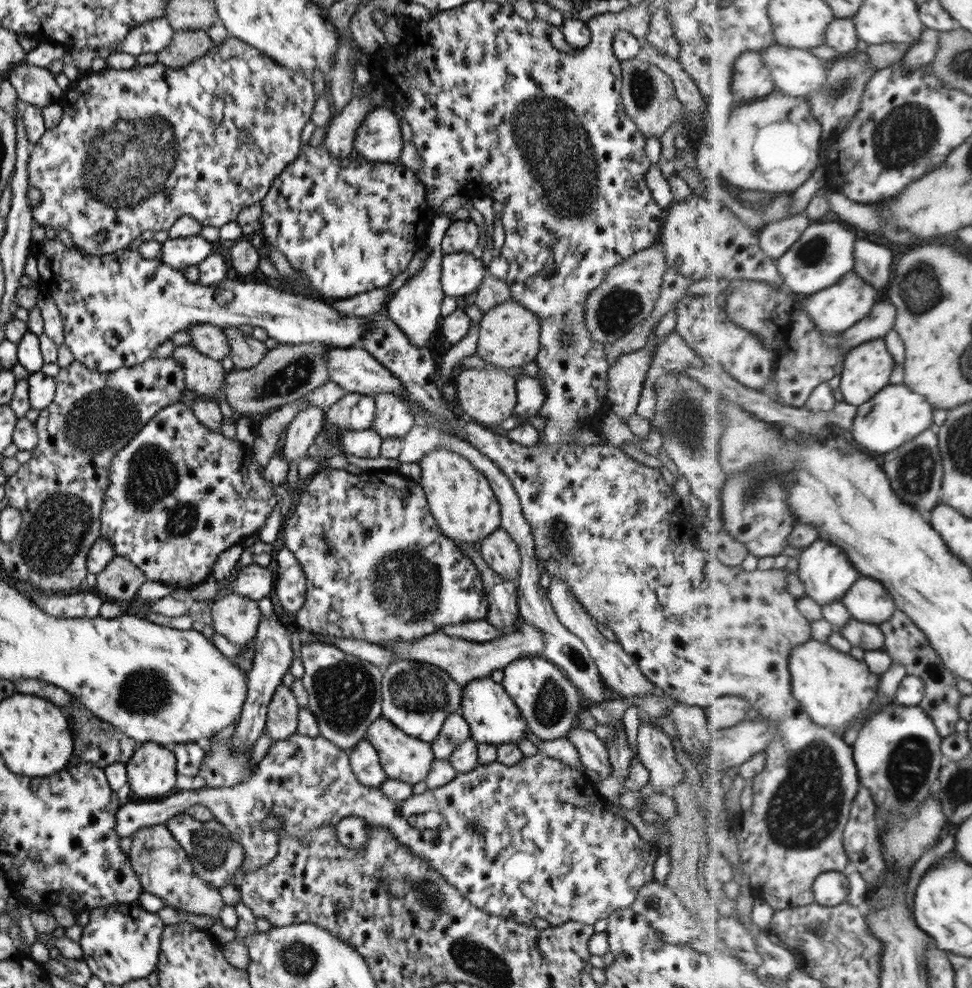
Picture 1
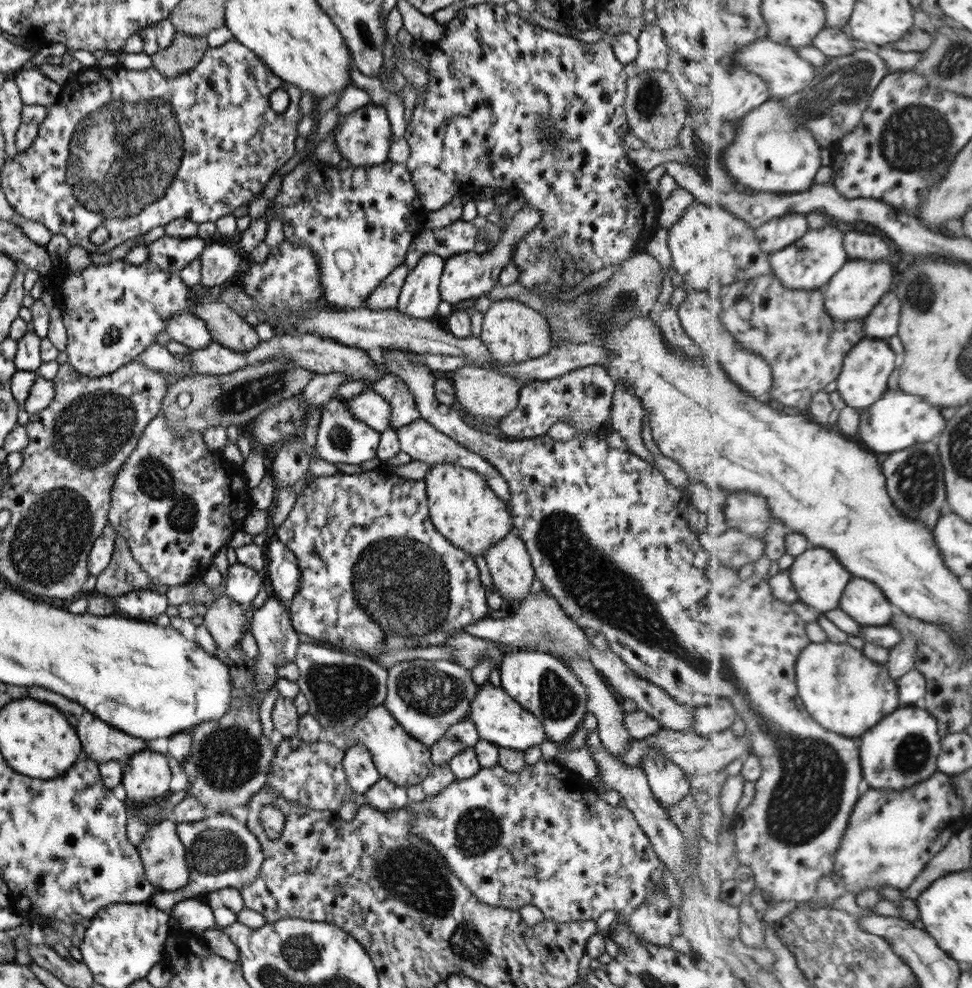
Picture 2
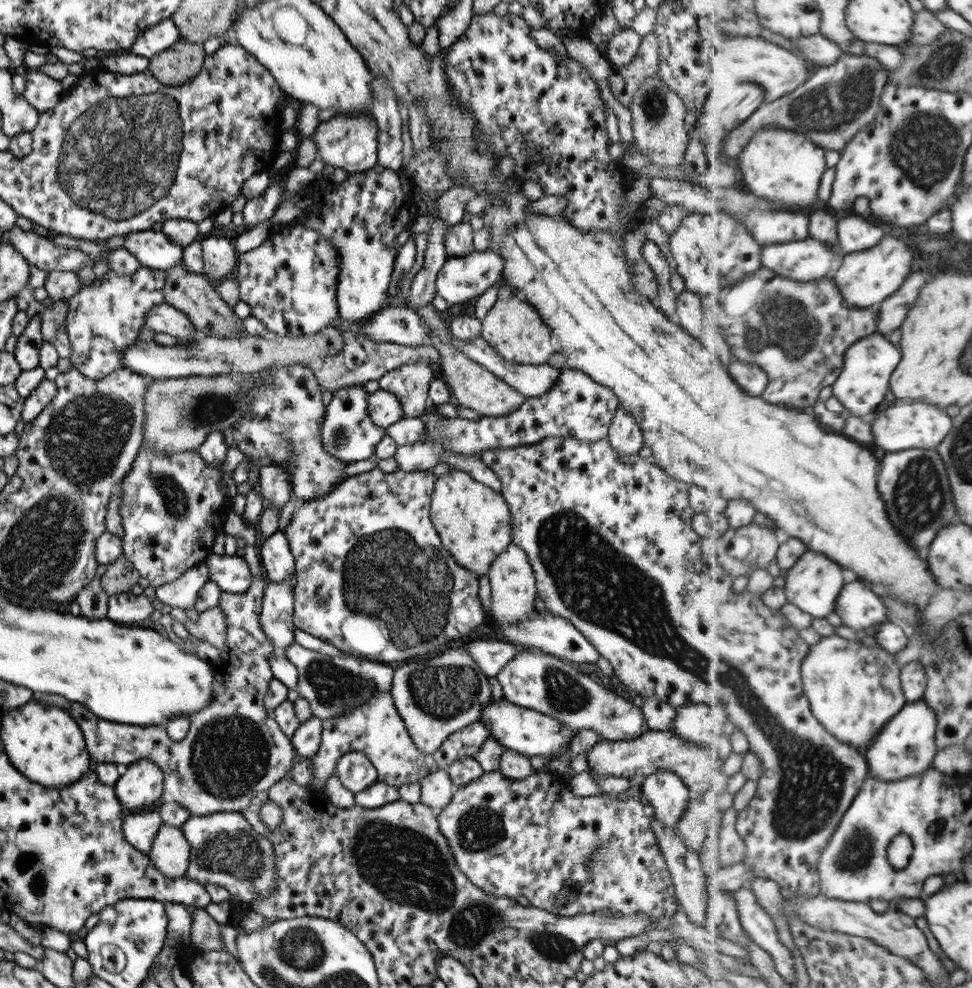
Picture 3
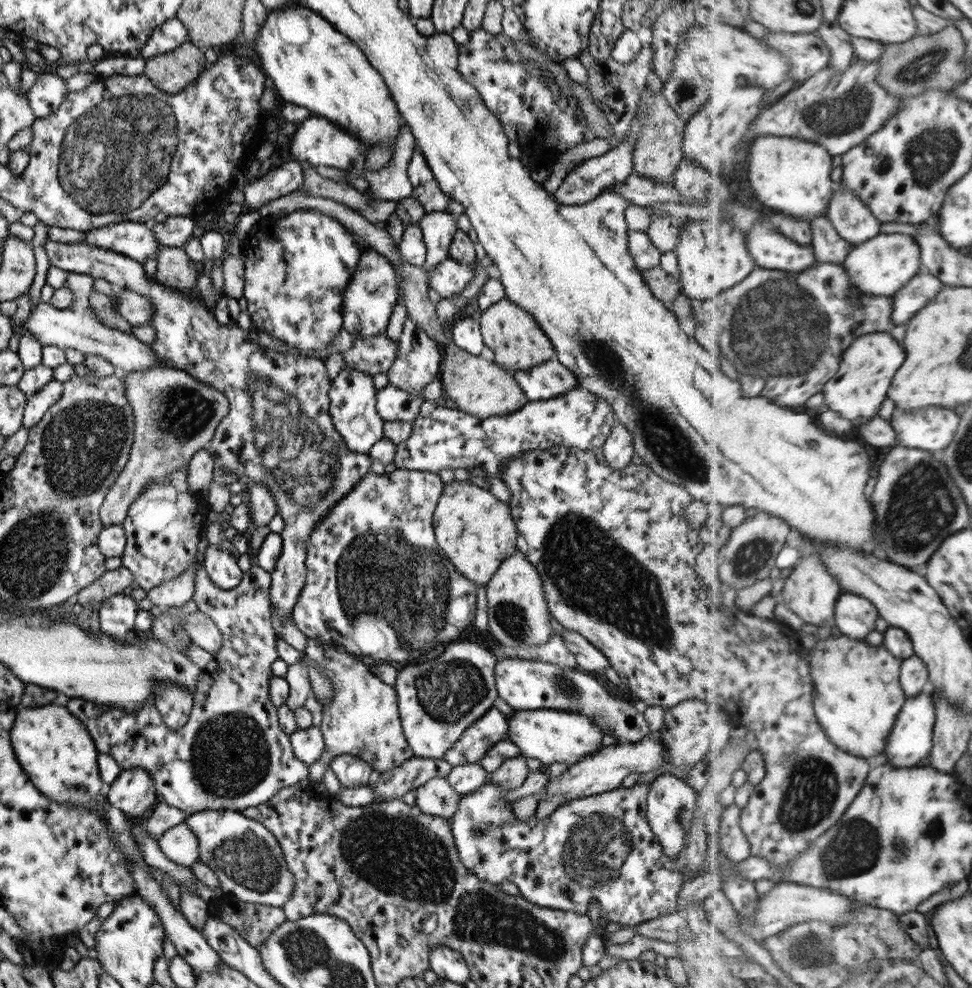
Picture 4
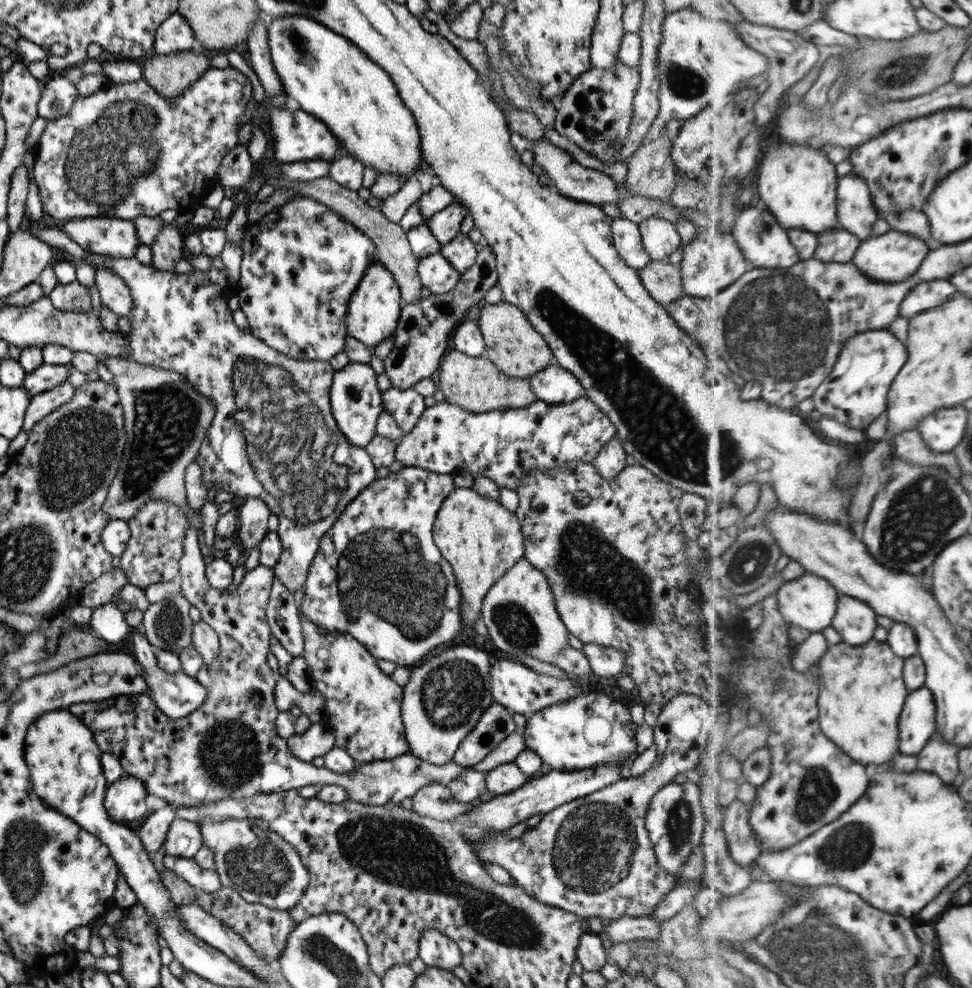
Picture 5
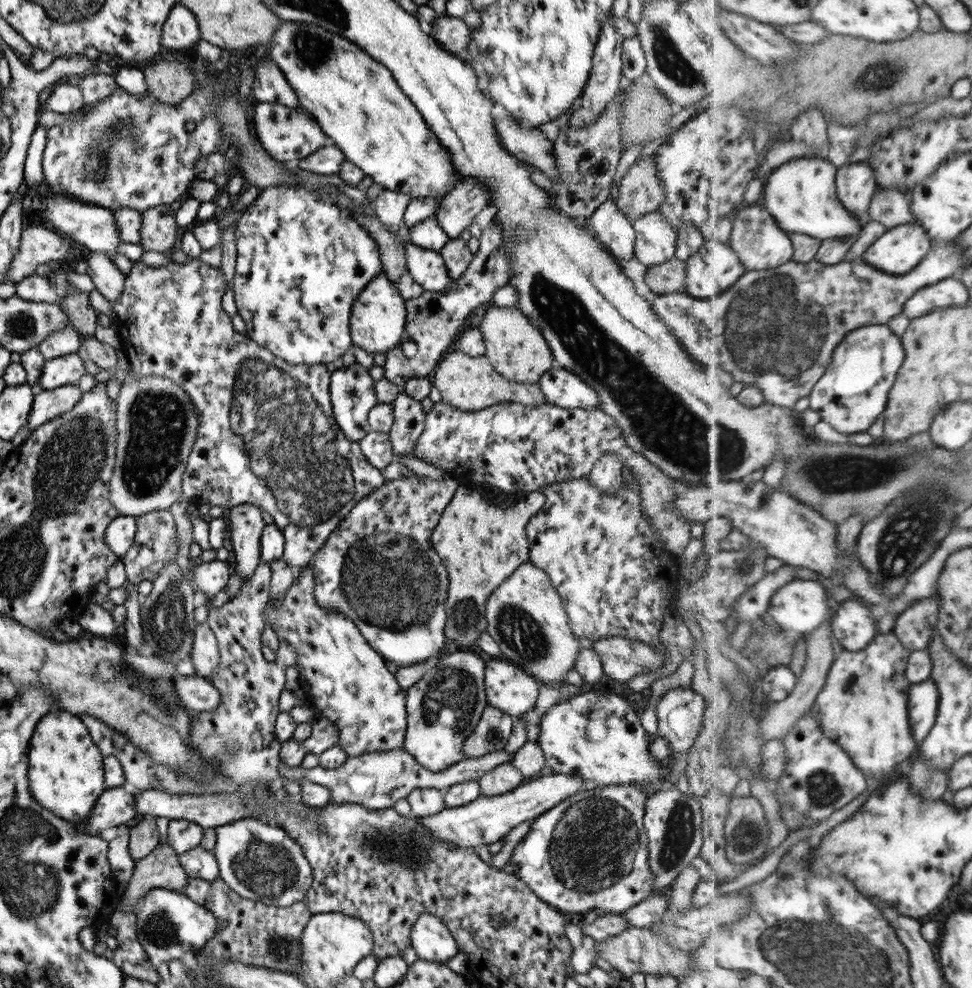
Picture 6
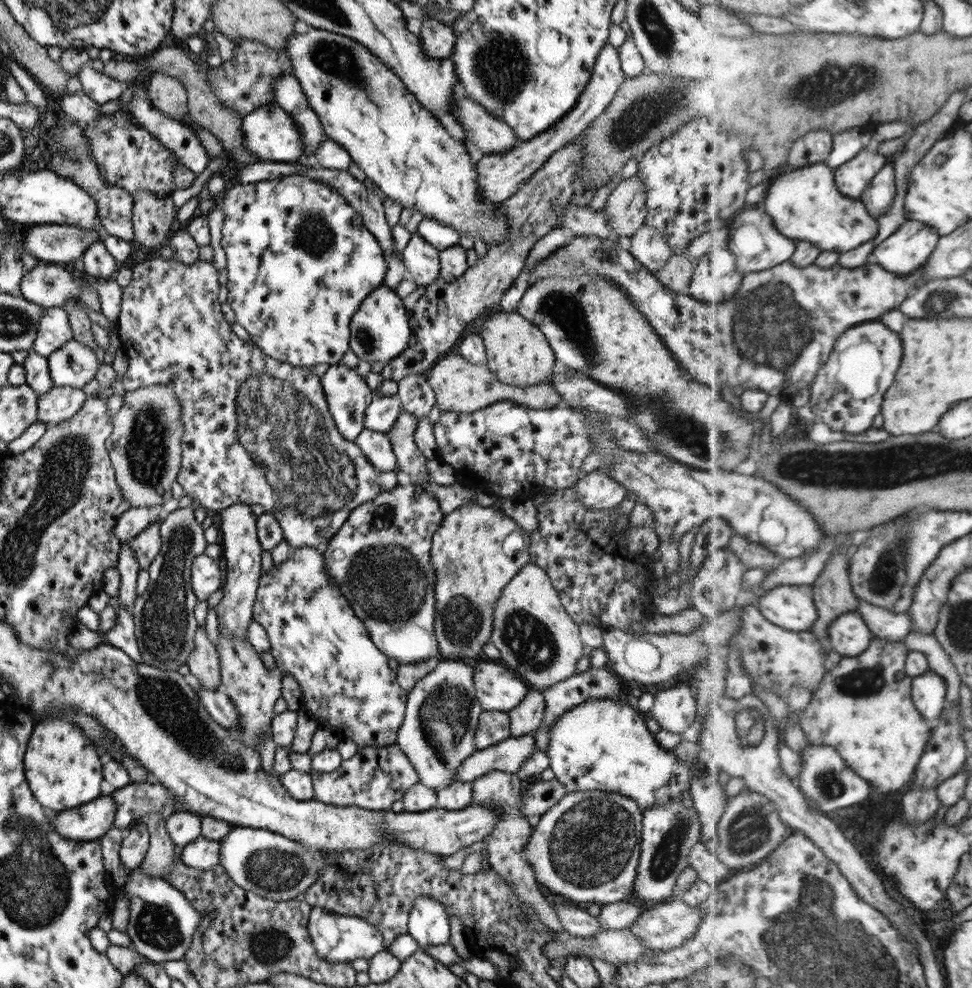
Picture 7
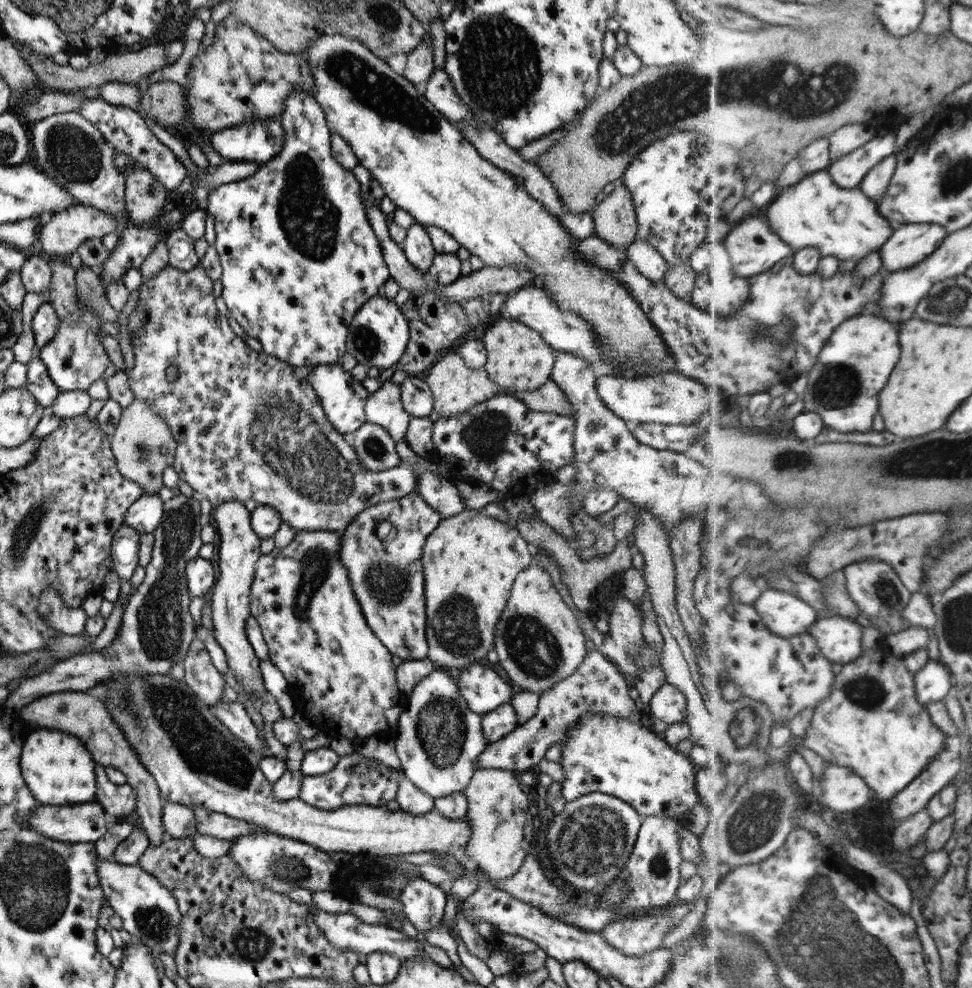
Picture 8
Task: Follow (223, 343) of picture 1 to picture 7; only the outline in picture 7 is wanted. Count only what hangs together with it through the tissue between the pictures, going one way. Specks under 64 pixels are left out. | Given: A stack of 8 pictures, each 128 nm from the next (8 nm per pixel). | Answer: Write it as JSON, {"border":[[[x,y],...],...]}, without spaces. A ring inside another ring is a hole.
{"border":[[[102,240],[90,244],[88,249],[83,251],[82,262],[84,262],[84,271],[96,280],[98,278],[106,281],[115,280],[121,266],[105,248]]]}

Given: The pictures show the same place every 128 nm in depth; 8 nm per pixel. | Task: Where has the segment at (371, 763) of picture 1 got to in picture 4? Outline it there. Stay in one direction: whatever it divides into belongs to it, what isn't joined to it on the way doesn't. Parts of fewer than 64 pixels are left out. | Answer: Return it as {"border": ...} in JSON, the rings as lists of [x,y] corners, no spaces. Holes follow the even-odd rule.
{"border":[[[350,754],[334,757],[329,766],[342,786],[346,787],[364,787],[374,774],[373,768],[365,760]]]}

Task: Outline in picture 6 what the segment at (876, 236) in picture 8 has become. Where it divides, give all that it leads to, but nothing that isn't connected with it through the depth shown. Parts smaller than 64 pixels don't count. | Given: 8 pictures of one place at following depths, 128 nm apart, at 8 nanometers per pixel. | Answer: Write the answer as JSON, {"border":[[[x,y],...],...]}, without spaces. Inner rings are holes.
{"border":[[[805,156],[789,161],[770,173],[762,204],[778,219],[781,228],[790,234],[809,235],[823,242],[852,239],[860,235],[866,223],[859,221],[842,202],[837,185],[839,170],[840,168],[824,156]]]}

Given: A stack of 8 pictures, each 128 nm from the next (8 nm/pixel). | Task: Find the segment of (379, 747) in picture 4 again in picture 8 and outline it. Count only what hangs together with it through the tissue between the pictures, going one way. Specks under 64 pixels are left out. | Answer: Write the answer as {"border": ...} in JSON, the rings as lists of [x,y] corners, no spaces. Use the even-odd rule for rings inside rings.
{"border":[[[329,530],[300,531],[295,534],[292,542],[285,547],[275,546],[266,554],[261,554],[255,564],[256,574],[254,574],[254,582],[252,582],[250,592],[250,609],[251,616],[262,629],[264,641],[269,649],[269,661],[280,670],[282,677],[287,680],[287,686],[295,704],[295,711],[318,732],[332,738],[346,738],[358,744],[366,736],[385,735],[390,728],[397,727],[400,714],[407,706],[408,696],[398,688],[397,667],[392,662],[393,655],[373,634],[373,630],[368,626],[364,616],[362,616],[358,600],[354,598],[346,567],[343,566],[340,560],[341,535]]]}

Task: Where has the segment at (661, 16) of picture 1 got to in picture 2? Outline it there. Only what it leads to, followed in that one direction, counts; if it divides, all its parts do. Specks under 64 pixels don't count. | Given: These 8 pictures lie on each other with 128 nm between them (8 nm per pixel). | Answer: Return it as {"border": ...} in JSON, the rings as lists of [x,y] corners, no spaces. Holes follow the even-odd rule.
{"border":[[[652,20],[645,25],[637,39],[638,56],[627,67],[628,76],[639,70],[666,70],[669,57],[668,43],[663,30]]]}

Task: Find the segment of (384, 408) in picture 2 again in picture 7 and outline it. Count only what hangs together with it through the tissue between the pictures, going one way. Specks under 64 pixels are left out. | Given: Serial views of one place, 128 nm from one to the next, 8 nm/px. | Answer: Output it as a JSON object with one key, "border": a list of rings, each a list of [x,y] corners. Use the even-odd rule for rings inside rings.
{"border":[[[402,410],[393,430],[387,433],[397,458],[399,470],[408,474],[411,481],[418,487],[431,480],[430,474],[426,470],[427,459],[414,443],[413,434],[419,420],[420,418]]]}

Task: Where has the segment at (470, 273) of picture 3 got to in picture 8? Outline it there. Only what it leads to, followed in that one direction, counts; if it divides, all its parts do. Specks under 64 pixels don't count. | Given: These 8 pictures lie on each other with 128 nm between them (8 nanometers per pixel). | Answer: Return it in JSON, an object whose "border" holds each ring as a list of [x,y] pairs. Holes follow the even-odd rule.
{"border":[[[416,222],[412,223],[412,226],[408,228],[402,248],[406,258],[417,270],[427,274],[437,252],[431,244],[426,227]]]}

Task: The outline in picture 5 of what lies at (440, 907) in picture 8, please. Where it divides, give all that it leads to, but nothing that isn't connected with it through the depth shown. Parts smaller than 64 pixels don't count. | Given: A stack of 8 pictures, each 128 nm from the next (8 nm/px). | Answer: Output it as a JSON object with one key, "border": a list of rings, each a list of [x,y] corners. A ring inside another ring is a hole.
{"border":[[[426,929],[419,938],[418,956],[428,967],[452,971],[464,964],[462,953],[456,942],[444,936],[439,930]]]}

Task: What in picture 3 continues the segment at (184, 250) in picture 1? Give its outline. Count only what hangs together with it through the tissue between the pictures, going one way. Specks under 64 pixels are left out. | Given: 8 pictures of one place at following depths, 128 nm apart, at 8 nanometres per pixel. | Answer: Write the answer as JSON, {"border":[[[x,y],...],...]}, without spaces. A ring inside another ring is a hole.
{"border":[[[152,229],[132,232],[124,237],[124,249],[138,259],[141,266],[166,270],[183,260],[183,247],[162,232]]]}

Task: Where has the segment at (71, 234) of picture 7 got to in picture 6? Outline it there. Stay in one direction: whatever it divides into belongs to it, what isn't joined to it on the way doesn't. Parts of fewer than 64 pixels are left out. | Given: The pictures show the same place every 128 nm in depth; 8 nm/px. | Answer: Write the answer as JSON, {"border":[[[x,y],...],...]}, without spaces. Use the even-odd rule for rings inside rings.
{"border":[[[29,226],[21,235],[20,249],[9,268],[9,281],[13,284],[35,274],[38,265],[79,258],[81,247],[66,235],[48,228]]]}

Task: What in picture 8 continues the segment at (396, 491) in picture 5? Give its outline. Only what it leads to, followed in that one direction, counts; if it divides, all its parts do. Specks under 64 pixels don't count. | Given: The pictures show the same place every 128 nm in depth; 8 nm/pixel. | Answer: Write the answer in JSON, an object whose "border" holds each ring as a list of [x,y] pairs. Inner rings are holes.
{"border":[[[415,491],[402,498],[369,506],[354,517],[341,535],[340,560],[346,567],[362,616],[381,644],[403,661],[428,656],[426,579],[421,558],[426,538],[442,519],[440,513]],[[382,520],[396,526],[398,531],[392,540],[376,537],[376,525]]]}

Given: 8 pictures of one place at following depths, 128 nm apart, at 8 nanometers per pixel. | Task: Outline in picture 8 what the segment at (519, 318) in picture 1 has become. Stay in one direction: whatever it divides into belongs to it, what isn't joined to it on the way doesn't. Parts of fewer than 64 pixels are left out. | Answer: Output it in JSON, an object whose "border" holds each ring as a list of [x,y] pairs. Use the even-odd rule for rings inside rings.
{"border":[[[502,317],[488,325],[483,336],[483,345],[487,350],[487,363],[484,366],[490,381],[495,382],[508,395],[519,396],[523,392],[534,392],[545,382],[551,381],[555,363],[554,349],[523,322]]]}

